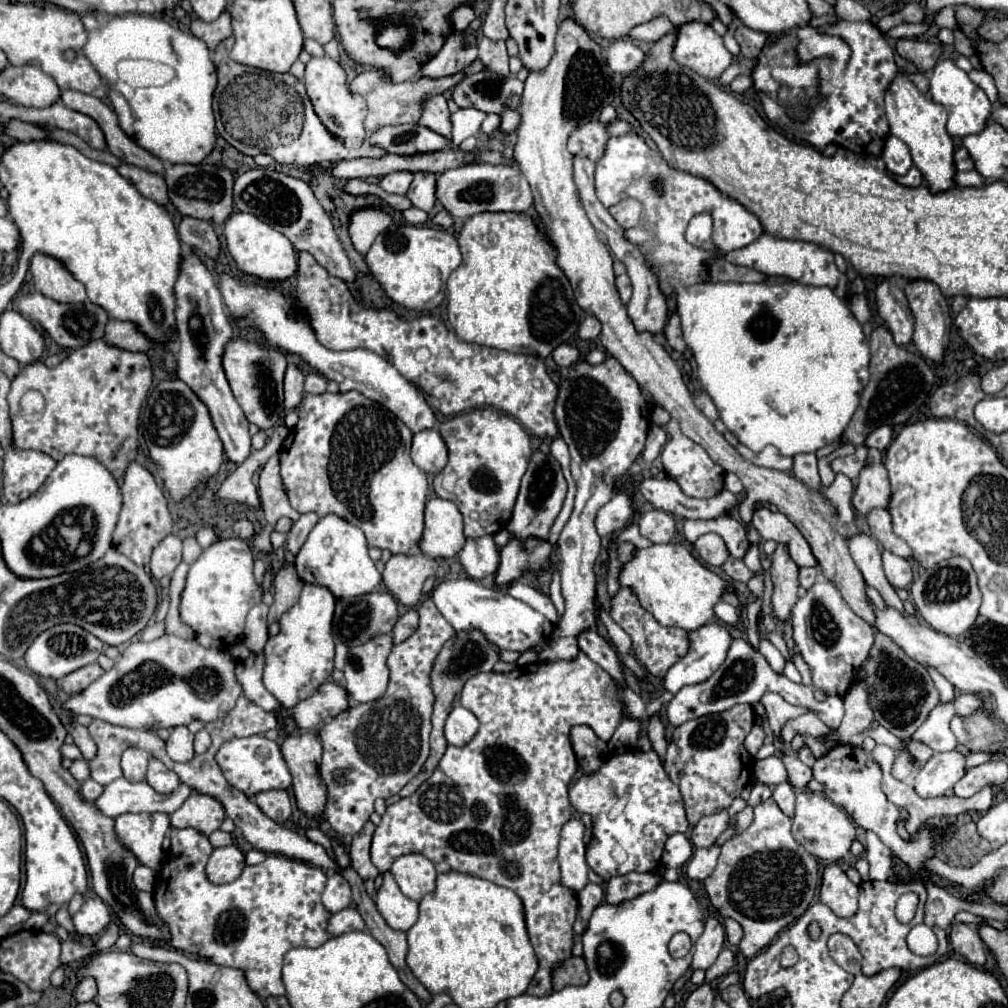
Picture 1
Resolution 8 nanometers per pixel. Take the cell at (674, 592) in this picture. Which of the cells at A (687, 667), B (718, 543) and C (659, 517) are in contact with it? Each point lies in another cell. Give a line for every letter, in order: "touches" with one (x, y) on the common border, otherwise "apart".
A: touches (701, 625)
B: touches (703, 562)
C: touches (663, 542)

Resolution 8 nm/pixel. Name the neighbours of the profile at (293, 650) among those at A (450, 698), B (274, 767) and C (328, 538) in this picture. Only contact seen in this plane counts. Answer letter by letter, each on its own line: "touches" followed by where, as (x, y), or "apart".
A: apart
B: apart
C: touches (323, 586)

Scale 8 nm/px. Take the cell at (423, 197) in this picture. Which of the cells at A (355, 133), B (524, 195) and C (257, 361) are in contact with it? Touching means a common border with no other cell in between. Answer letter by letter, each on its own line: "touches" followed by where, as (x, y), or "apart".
A: apart
B: touches (436, 190)
C: apart

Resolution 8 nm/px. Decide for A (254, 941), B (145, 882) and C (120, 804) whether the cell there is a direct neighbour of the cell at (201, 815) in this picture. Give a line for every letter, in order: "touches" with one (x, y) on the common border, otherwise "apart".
A: touches (190, 826)
B: apart
C: touches (182, 804)

